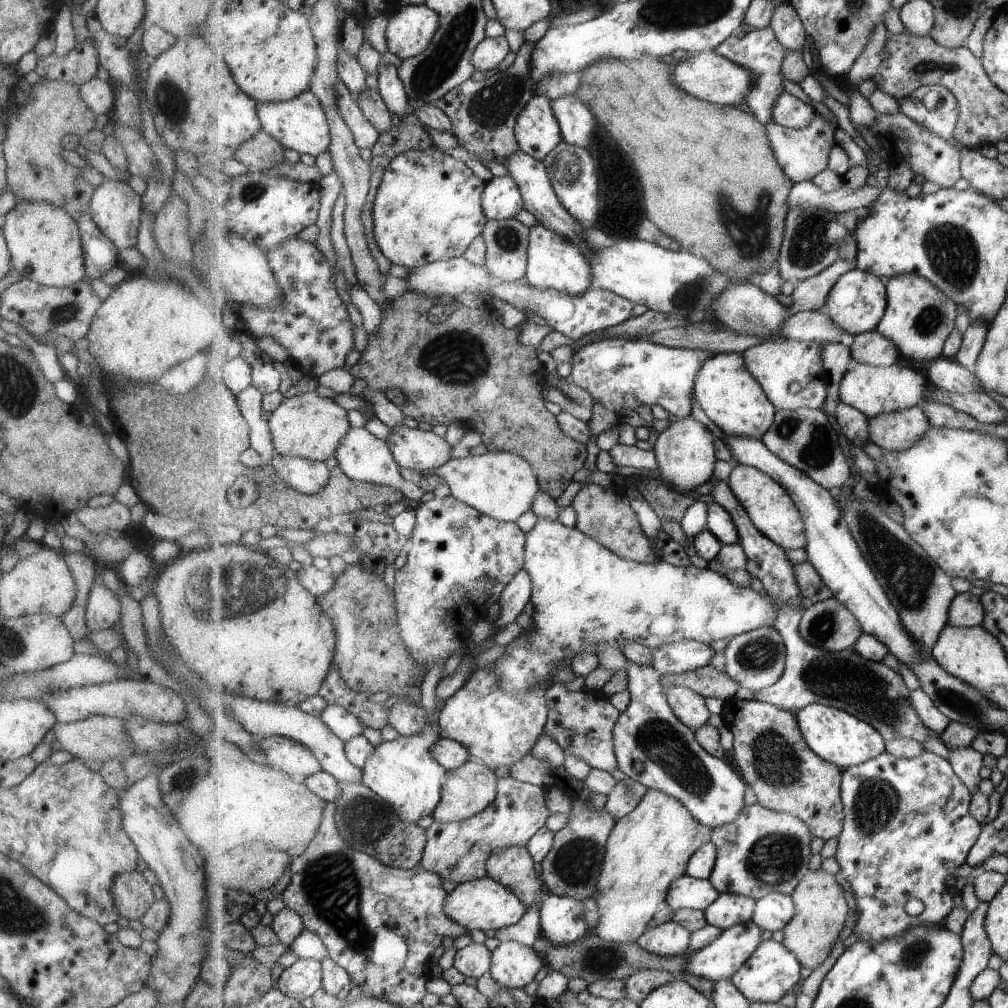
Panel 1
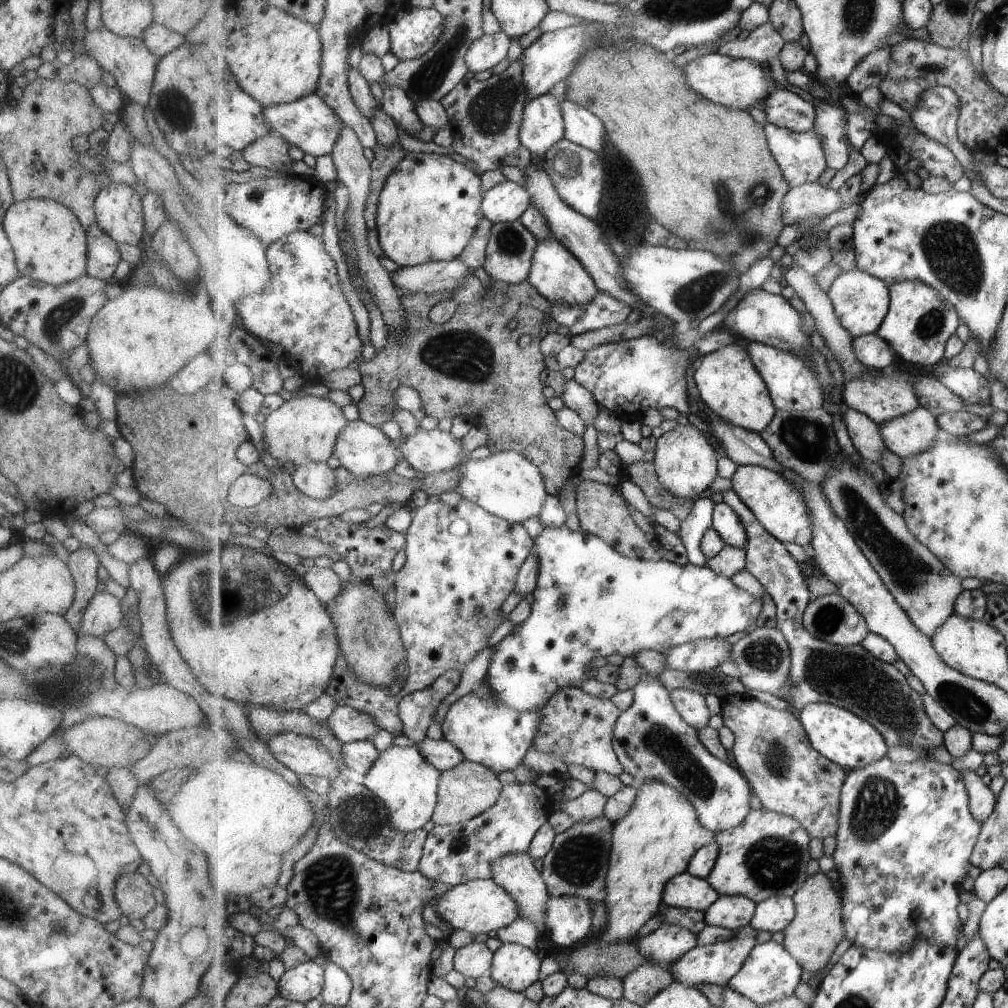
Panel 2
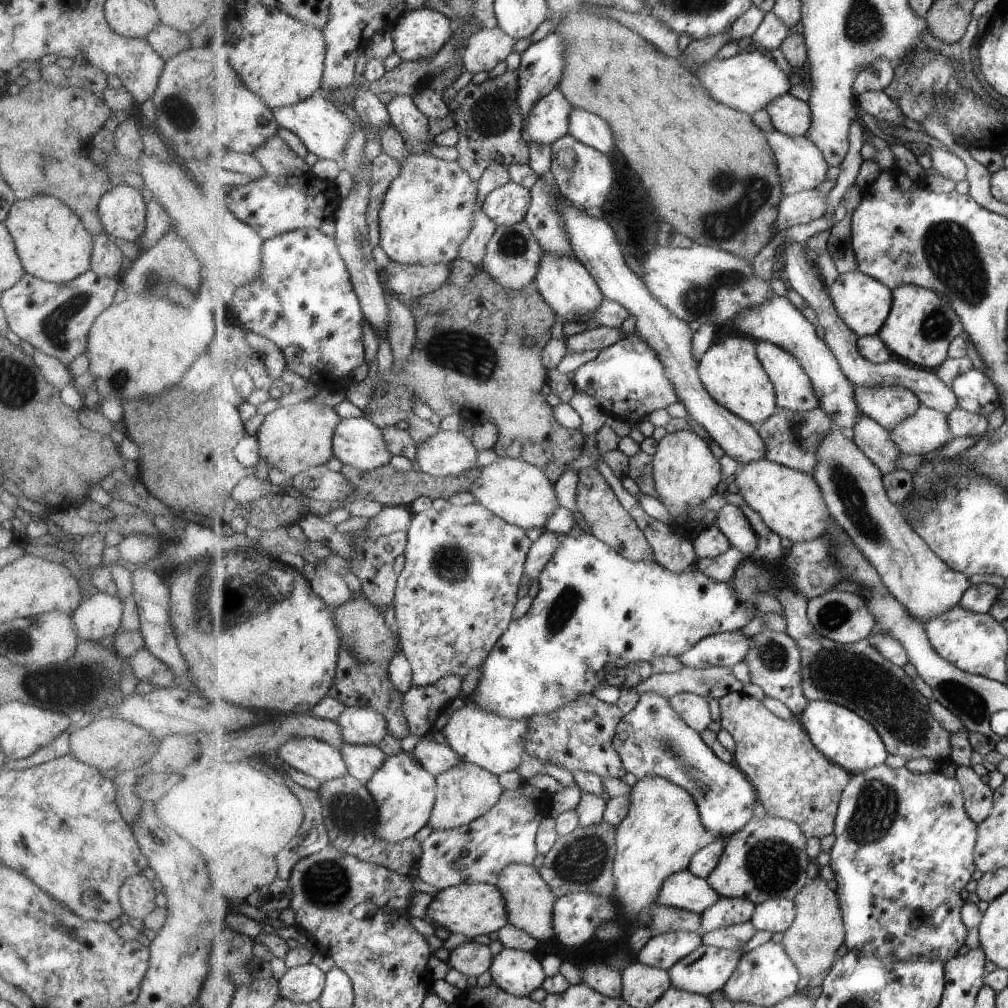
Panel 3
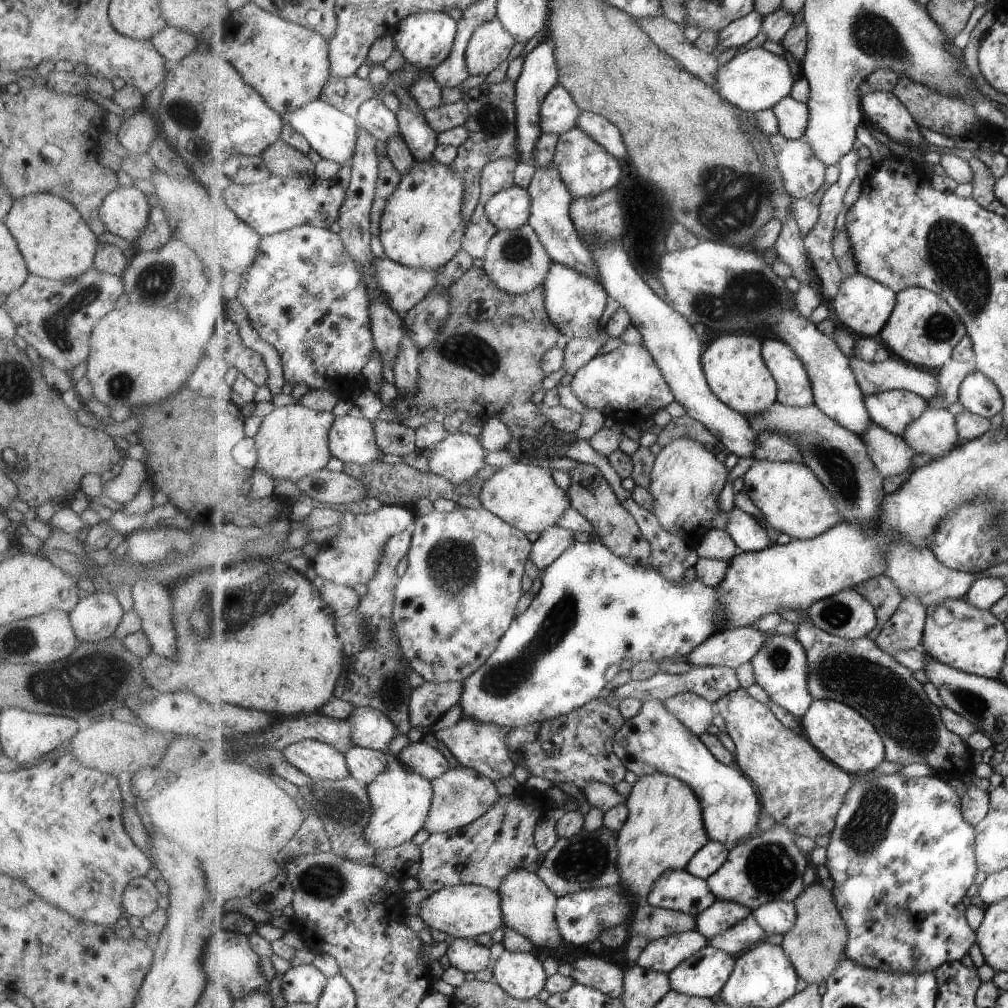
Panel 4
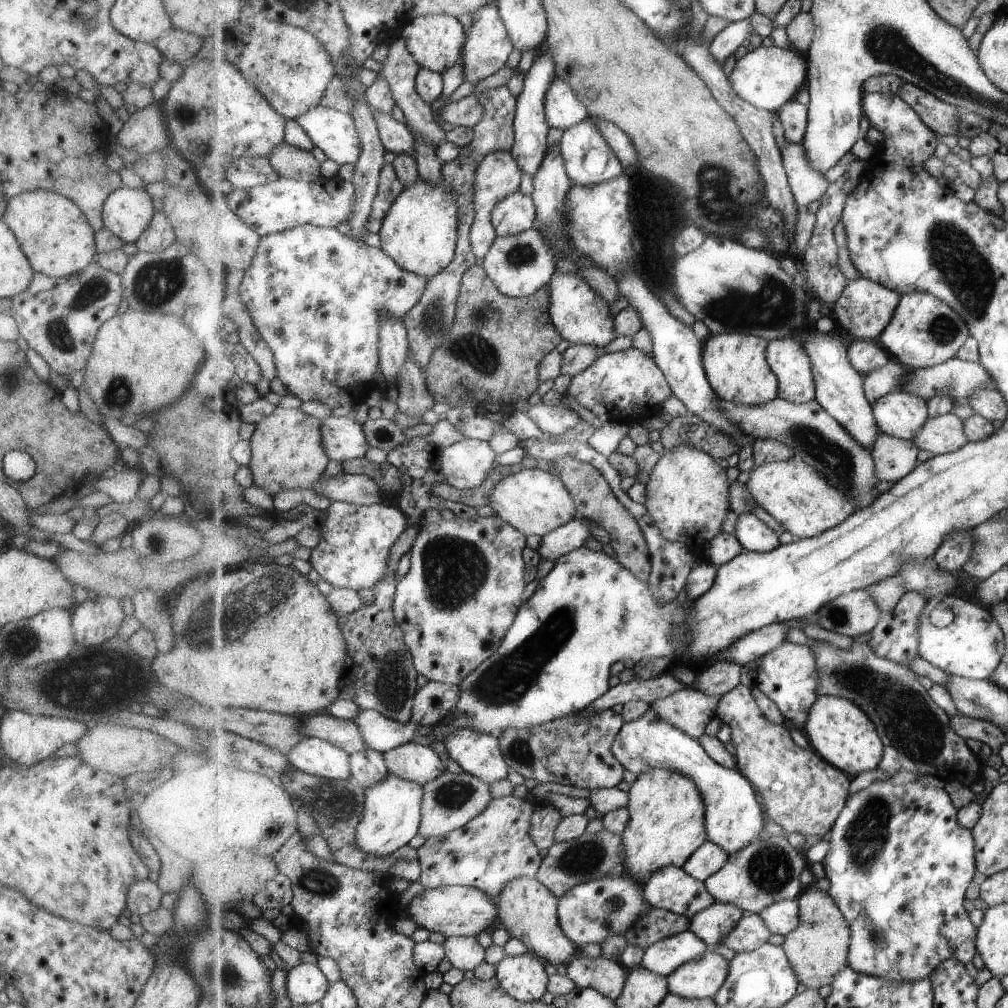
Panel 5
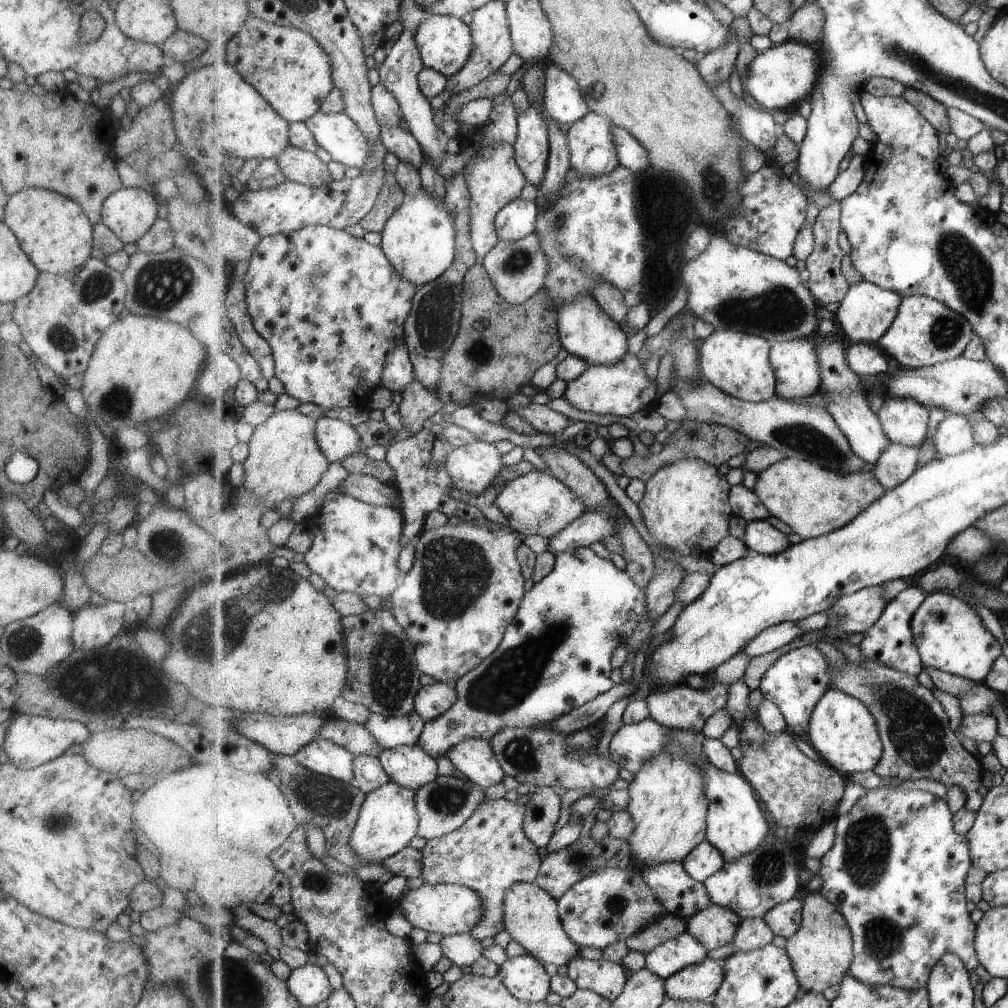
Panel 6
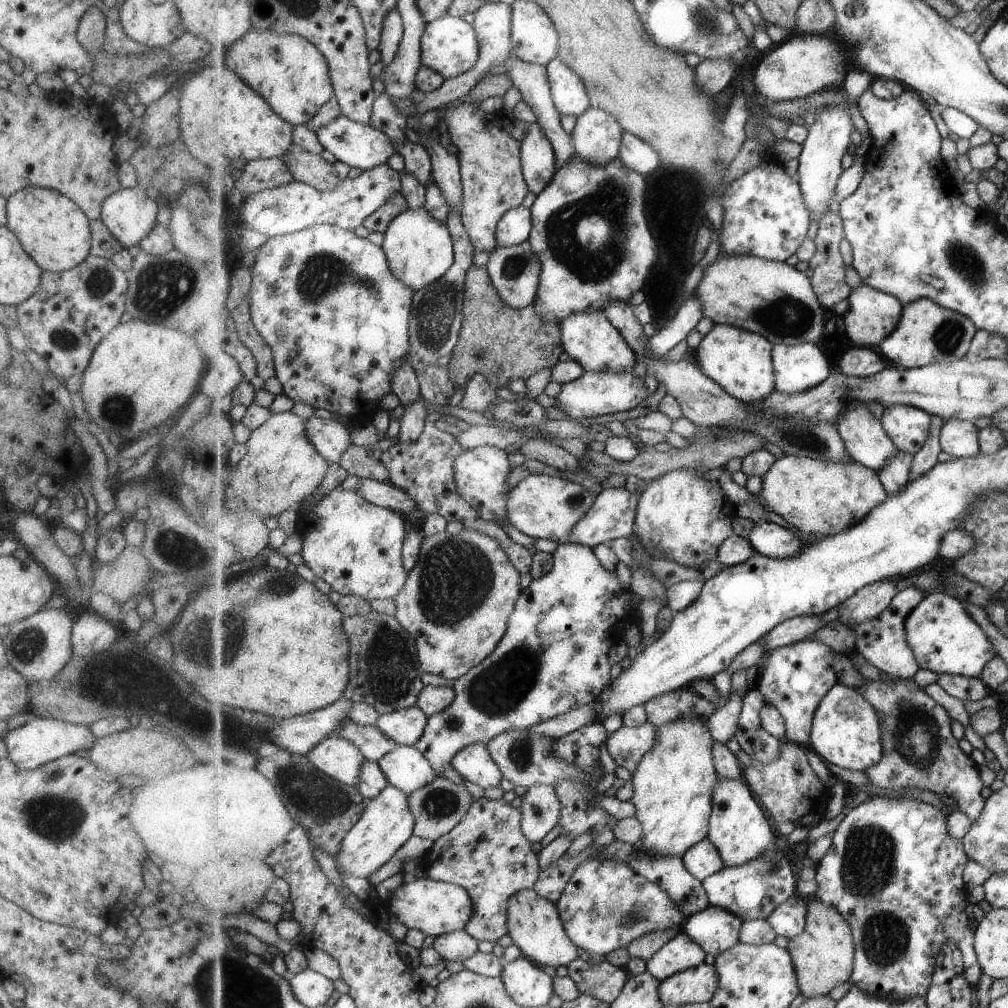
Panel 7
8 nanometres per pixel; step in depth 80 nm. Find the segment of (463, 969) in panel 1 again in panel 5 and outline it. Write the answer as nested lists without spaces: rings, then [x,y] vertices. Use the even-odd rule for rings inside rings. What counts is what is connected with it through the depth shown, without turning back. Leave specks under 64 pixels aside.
[[[475,935],[448,937],[443,943],[446,957],[452,966],[465,972],[474,971],[485,960],[485,954],[487,954]]]

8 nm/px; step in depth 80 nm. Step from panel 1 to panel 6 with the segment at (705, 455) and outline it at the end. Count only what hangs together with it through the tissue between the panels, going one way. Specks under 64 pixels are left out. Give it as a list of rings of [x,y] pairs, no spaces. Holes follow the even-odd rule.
[[[681,458],[660,469],[646,483],[645,497],[637,504],[653,540],[660,546],[692,557],[709,557],[729,535],[734,512],[730,504],[731,484],[719,477],[717,466],[703,458]]]

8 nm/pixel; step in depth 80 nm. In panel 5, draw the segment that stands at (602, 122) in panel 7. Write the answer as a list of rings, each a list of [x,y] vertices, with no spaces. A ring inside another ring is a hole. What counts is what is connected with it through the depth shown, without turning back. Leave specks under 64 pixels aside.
[[[591,119],[582,120],[562,134],[562,153],[571,183],[594,185],[602,183],[623,173],[625,168],[615,150],[607,146],[608,140]]]

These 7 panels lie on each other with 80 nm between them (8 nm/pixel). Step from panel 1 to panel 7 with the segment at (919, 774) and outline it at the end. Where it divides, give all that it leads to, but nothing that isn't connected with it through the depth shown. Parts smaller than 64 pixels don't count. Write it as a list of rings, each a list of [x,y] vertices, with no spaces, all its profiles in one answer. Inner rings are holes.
[[[871,795],[863,803],[859,803],[858,806],[854,806],[845,817],[843,822],[839,824],[839,828],[835,830],[834,842],[831,846],[831,850],[823,860],[816,866],[817,867],[817,879],[818,887],[814,896],[820,899],[829,906],[835,906],[837,910],[843,914],[843,917],[849,922],[852,927],[854,935],[854,942],[856,944],[856,962],[853,968],[853,974],[851,974],[850,984],[859,984],[867,994],[873,996],[887,996],[894,1000],[905,1000],[905,998],[911,998],[911,996],[925,996],[931,989],[933,983],[933,974],[937,967],[938,956],[945,946],[945,942],[955,942],[957,948],[963,952],[965,970],[967,970],[967,979],[971,982],[972,986],[977,987],[977,984],[981,982],[983,978],[983,968],[979,963],[977,952],[975,951],[976,935],[975,931],[971,930],[971,922],[969,921],[969,914],[965,912],[967,908],[967,894],[968,884],[964,880],[964,872],[967,864],[970,862],[970,857],[967,855],[964,842],[959,838],[953,838],[953,834],[949,832],[949,816],[943,814],[942,810],[921,802],[919,800],[909,798],[885,798],[881,796]]]

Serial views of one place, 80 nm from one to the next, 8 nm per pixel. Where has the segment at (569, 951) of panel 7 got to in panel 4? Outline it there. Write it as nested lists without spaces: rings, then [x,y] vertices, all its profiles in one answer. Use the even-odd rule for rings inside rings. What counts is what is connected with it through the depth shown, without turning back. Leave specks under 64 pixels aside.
[[[525,869],[513,871],[506,876],[498,891],[502,898],[505,926],[520,932],[533,945],[547,948],[547,950],[563,948],[564,938],[558,929],[556,919],[558,896],[536,872]]]

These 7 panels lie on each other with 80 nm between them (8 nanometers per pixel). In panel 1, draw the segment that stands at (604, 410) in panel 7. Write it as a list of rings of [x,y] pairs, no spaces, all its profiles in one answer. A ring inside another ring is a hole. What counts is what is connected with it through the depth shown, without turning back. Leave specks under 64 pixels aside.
[[[603,339],[602,341],[597,341],[591,343],[590,345],[584,346],[582,349],[579,349],[573,356],[571,360],[572,364],[572,374],[571,380],[575,382],[578,386],[589,390],[589,393],[599,402],[603,402],[607,408],[611,411],[615,410],[623,410],[625,406],[628,408],[637,408],[639,406],[661,406],[664,410],[667,410],[673,416],[686,418],[690,416],[691,412],[693,412],[693,399],[694,398],[694,389],[697,380],[697,374],[699,374],[699,370],[701,367],[711,358],[711,356],[715,356],[715,354],[711,354],[711,352],[705,352],[705,350],[694,350],[694,349],[683,349],[683,348],[673,348],[667,347],[660,344],[653,344],[653,342],[649,342],[649,340],[637,340],[637,342],[633,342],[633,340],[623,340],[623,339]]]

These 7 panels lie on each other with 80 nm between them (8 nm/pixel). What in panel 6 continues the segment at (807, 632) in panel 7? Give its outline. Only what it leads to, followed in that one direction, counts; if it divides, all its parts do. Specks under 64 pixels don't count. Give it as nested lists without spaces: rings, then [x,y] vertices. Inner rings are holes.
[[[785,621],[782,624],[771,626],[768,630],[763,630],[761,634],[757,634],[741,654],[747,654],[749,658],[773,652],[777,648],[781,648],[786,644],[791,644],[795,638],[800,638],[804,635],[803,628],[799,626],[799,622]]]

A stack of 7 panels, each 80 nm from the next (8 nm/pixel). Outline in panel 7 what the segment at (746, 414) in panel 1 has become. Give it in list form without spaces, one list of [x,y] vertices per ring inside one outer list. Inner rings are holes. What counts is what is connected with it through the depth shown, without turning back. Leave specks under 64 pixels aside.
[[[714,324],[714,327],[703,337],[697,350],[698,366],[702,372],[708,378],[715,380],[728,394],[742,402],[761,402],[776,389],[776,371],[772,358],[774,345],[761,334],[729,324]]]

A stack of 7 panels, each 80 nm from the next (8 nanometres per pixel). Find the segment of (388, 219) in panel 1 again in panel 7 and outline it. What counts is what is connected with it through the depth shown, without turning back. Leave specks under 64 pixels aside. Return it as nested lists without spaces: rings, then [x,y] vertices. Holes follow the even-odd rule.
[[[410,208],[399,214],[389,224],[382,248],[395,277],[415,291],[442,278],[455,262],[454,243],[448,225],[439,222],[425,208]]]

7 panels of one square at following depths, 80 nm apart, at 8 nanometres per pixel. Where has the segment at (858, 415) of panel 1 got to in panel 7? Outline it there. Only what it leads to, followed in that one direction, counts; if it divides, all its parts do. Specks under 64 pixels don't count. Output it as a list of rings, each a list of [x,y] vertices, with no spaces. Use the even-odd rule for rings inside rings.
[[[898,449],[897,454],[891,454],[891,460],[877,472],[885,490],[890,494],[899,494],[905,490],[905,486],[911,481],[911,452]]]

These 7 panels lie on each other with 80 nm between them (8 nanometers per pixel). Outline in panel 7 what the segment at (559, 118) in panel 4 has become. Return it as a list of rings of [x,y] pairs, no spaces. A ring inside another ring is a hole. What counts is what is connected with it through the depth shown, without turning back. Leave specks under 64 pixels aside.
[[[559,58],[549,62],[546,68],[555,110],[562,118],[581,118],[591,107],[585,82]]]

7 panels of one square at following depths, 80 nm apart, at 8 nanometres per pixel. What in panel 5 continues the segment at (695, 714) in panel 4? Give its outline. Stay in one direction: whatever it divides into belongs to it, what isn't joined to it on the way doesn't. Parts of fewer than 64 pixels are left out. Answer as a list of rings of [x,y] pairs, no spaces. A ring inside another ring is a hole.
[[[687,686],[651,706],[662,719],[698,740],[705,734],[709,722],[718,716],[721,697]]]

